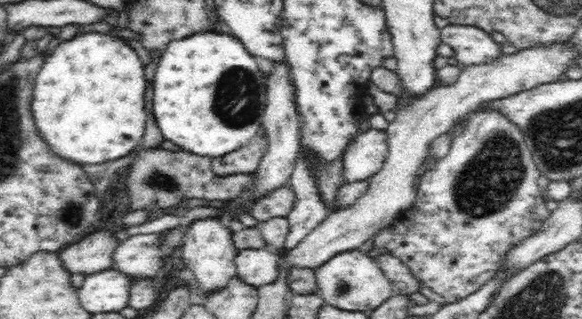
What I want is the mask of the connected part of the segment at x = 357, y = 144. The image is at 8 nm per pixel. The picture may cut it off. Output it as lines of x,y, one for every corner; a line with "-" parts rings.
370,128
357,134
343,150
346,183
369,180
382,170
389,154
385,131

